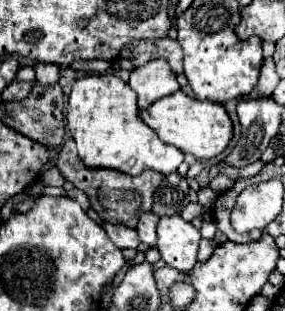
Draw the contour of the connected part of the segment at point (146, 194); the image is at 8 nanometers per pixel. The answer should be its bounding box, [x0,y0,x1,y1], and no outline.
[56,140,162,228]

